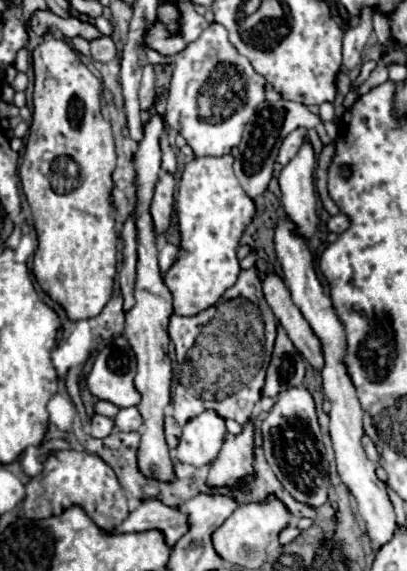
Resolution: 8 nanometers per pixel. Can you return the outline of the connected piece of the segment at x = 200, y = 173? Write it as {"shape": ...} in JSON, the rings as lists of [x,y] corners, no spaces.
{"shape":[[[199,157],[185,165],[177,191],[177,231],[185,251],[165,275],[177,315],[197,315],[211,307],[239,277],[237,245],[255,217],[255,205],[239,187],[233,173],[233,157]]]}

